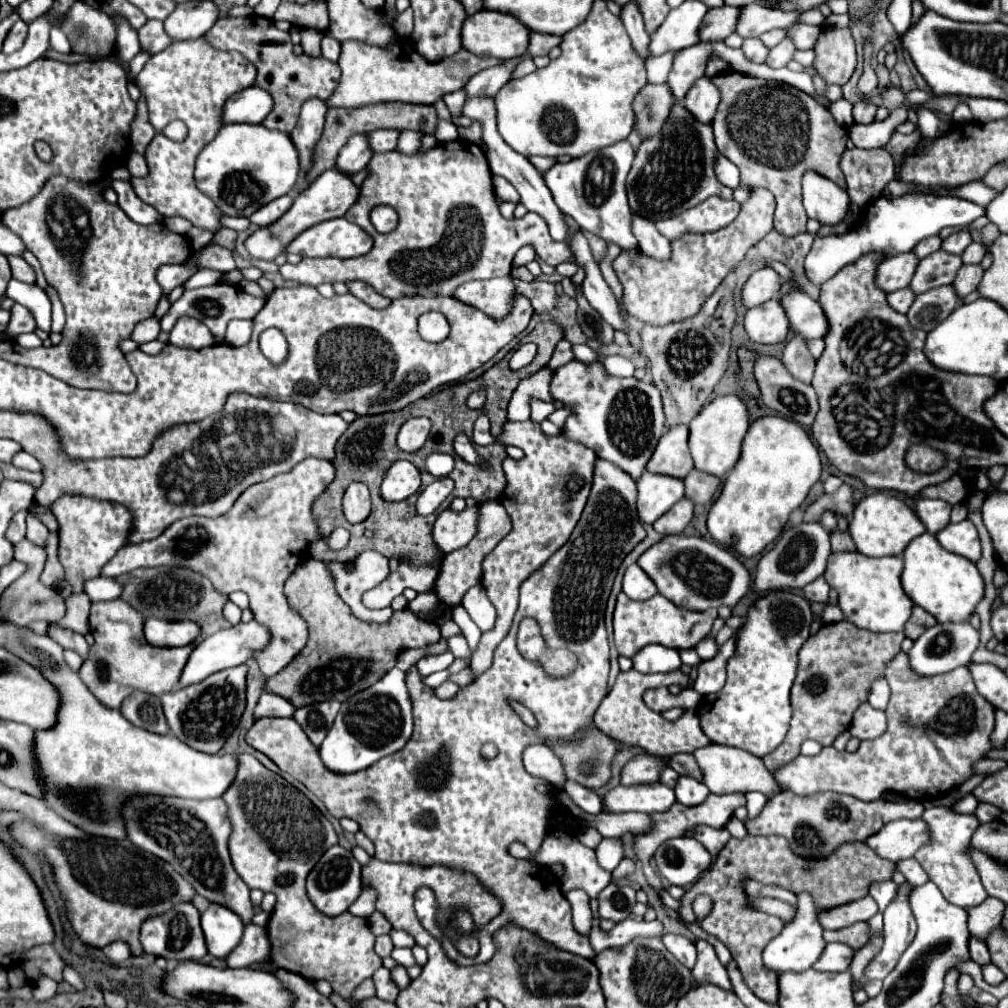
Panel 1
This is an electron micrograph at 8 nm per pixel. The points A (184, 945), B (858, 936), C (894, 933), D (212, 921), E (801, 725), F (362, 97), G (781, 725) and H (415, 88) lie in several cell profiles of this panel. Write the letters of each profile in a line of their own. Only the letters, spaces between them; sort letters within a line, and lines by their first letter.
A
B
C
D
E
F H
G

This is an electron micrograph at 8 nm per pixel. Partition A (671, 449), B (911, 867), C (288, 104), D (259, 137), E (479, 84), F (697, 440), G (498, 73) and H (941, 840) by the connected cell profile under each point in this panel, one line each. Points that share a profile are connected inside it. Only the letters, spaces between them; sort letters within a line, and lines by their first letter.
A
B
C
D
E G
F
H

